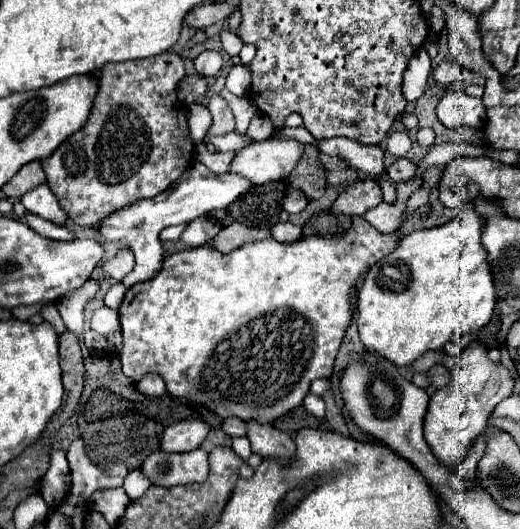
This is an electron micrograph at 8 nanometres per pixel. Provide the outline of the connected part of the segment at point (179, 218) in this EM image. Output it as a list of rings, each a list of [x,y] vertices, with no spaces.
[[[194,163],[190,169],[186,169],[186,173],[170,189],[166,189],[166,193],[160,193],[158,197],[136,201],[134,205],[122,207],[122,209],[110,213],[108,217],[104,217],[96,227],[100,241],[122,241],[132,249],[134,259],[136,259],[132,273],[124,277],[122,285],[126,289],[130,289],[136,283],[144,283],[144,281],[152,279],[160,271],[164,257],[162,257],[158,233],[162,229],[166,229],[170,225],[188,223],[188,221],[202,217],[204,213],[210,213],[216,209],[224,209],[234,199],[238,199],[242,193],[246,193],[250,187],[252,185],[244,177],[214,175],[202,163]]]

